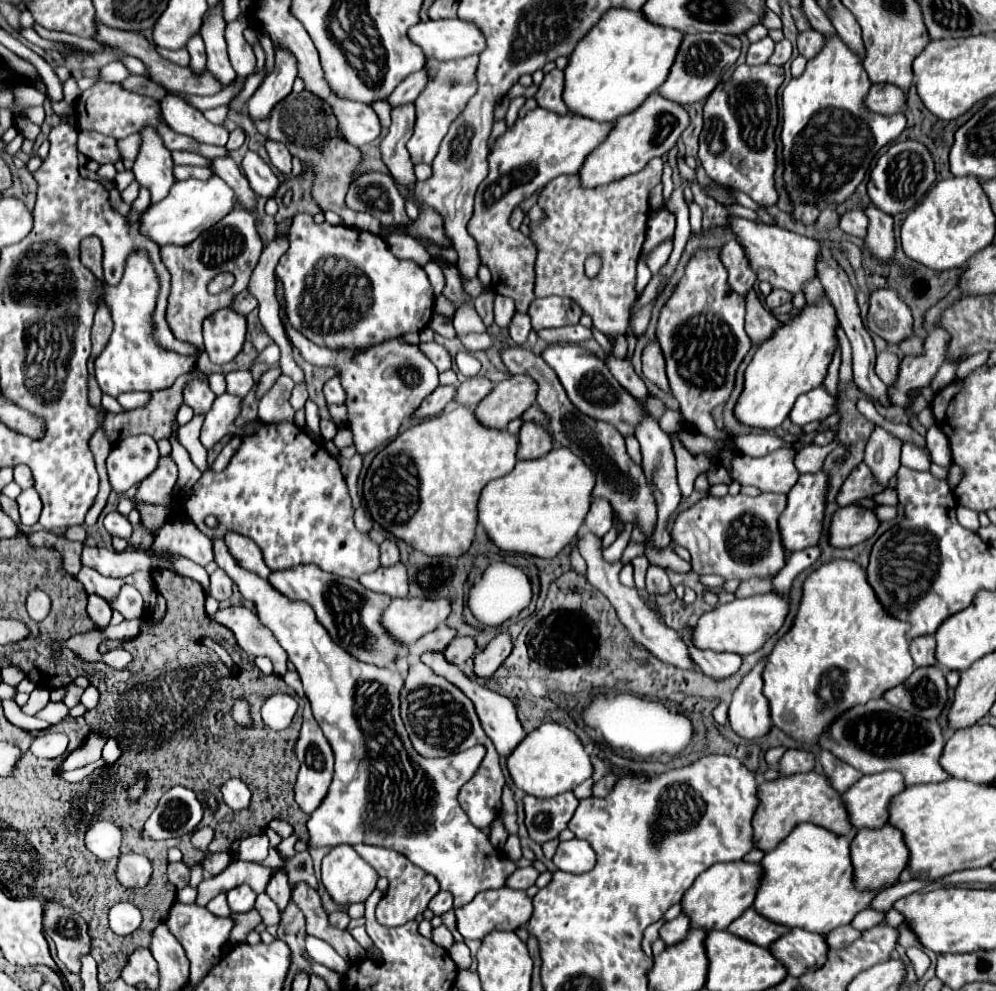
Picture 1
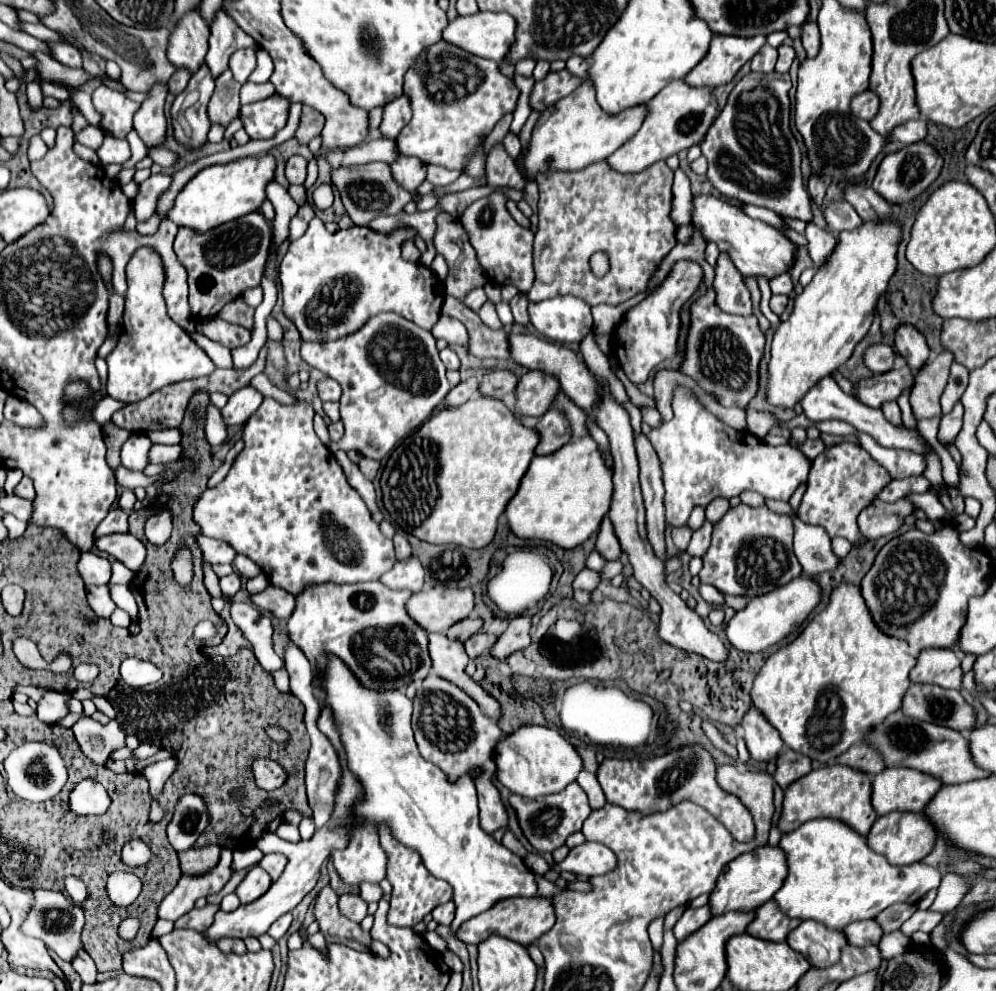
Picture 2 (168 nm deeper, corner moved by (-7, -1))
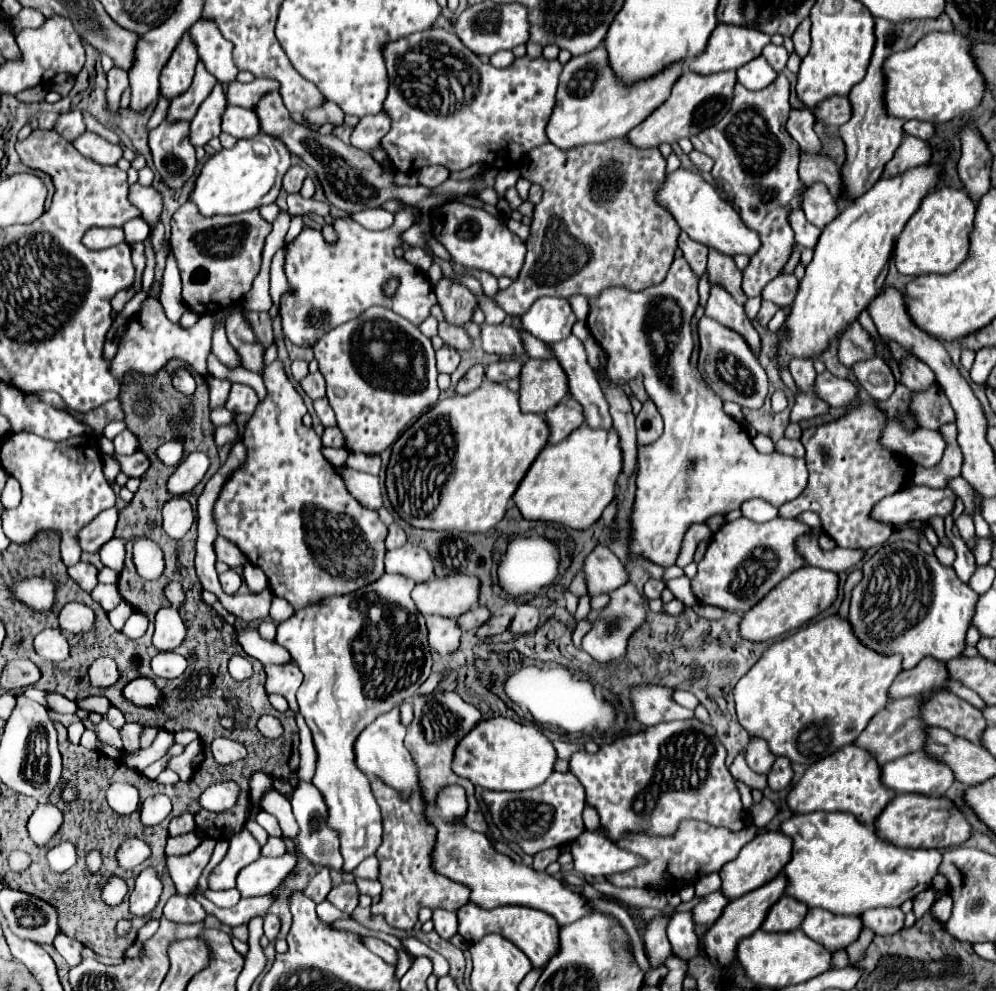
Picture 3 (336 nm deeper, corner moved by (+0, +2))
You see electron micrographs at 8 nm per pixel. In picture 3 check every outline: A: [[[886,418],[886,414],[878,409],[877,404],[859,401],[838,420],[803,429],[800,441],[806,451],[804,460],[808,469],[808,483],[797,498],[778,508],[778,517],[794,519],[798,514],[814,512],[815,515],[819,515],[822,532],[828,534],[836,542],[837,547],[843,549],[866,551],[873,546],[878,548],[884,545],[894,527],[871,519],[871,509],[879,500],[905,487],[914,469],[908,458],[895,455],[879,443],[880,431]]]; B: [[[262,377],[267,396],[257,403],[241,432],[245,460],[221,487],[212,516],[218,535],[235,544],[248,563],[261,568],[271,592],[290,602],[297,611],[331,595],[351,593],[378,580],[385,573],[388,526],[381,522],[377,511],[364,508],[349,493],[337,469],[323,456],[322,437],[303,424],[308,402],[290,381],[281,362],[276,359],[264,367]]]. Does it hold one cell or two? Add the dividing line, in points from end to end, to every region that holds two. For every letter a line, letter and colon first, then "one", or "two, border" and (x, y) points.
A: one
B: one

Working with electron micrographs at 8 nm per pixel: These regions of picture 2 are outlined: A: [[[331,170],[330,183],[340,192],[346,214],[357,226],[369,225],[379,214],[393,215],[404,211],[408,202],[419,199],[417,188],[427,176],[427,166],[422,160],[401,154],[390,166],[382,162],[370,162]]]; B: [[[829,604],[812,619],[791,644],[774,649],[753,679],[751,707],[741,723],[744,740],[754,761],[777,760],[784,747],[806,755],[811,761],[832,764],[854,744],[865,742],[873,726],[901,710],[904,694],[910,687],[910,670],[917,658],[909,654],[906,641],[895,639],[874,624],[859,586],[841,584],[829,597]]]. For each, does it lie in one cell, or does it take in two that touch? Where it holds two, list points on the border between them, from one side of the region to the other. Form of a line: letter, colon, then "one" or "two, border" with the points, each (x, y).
A: two, border (389, 166), (391, 175), (412, 196), (413, 200)
B: two, border (751, 706), (777, 731), (785, 746)

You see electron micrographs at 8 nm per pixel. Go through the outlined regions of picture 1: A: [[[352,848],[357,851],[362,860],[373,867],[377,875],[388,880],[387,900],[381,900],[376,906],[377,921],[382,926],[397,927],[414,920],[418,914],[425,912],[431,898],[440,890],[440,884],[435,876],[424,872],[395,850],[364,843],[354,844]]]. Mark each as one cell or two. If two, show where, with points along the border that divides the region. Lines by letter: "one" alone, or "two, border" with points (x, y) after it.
A: one

